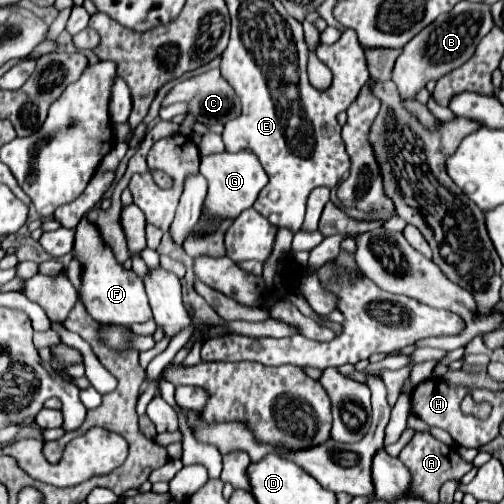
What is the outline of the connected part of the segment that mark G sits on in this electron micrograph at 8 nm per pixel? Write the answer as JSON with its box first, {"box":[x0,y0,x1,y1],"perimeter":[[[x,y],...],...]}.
{"box":[200,150,268,218],"perimeter":[[[250,150],[220,152],[220,154],[204,156],[200,162],[200,174],[208,180],[208,196],[204,202],[204,210],[220,218],[236,218],[242,210],[254,204],[258,192],[268,184],[268,176],[260,160]]]}

